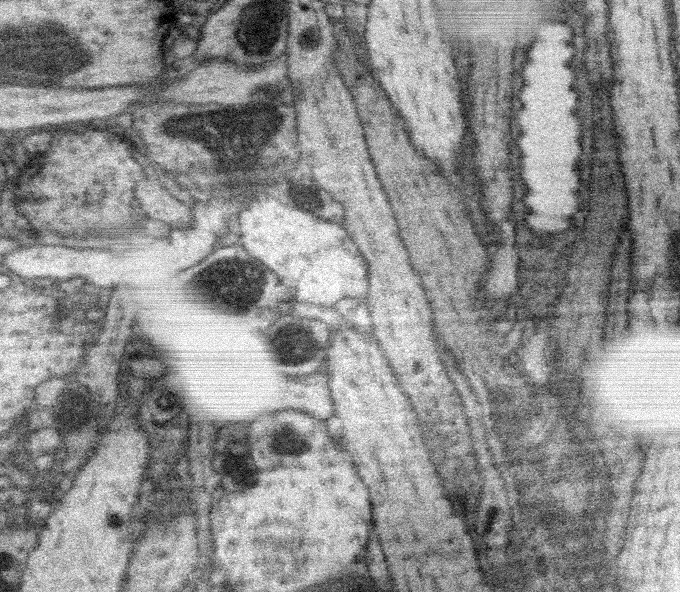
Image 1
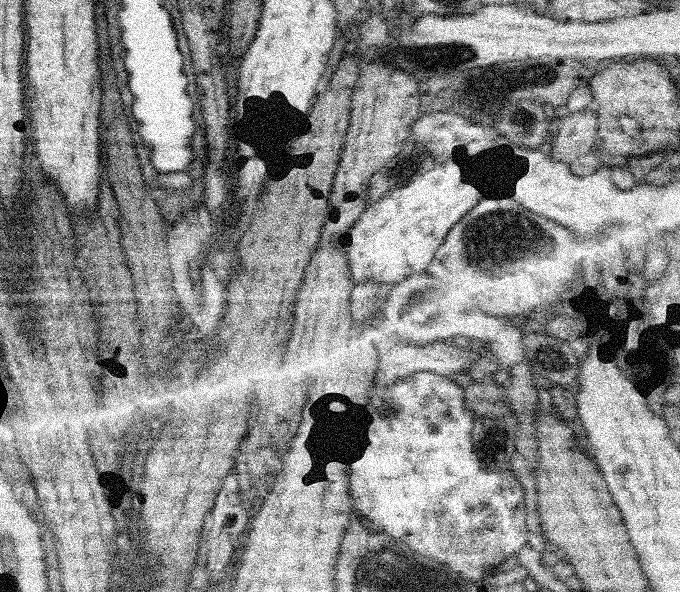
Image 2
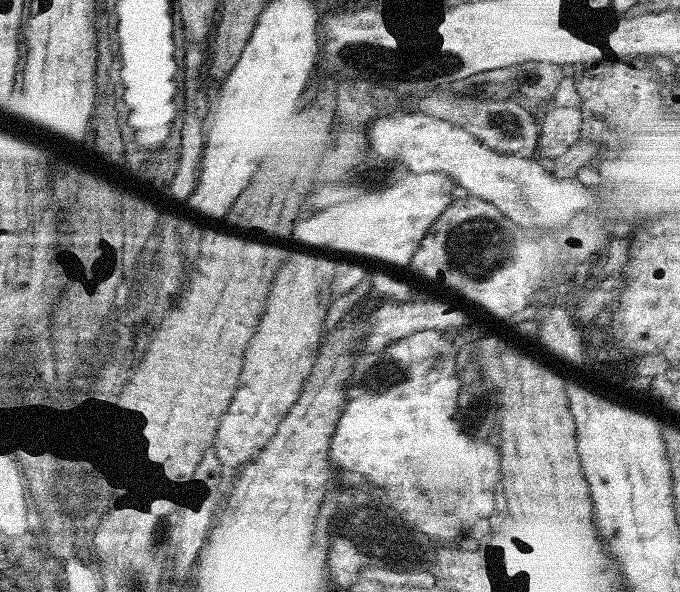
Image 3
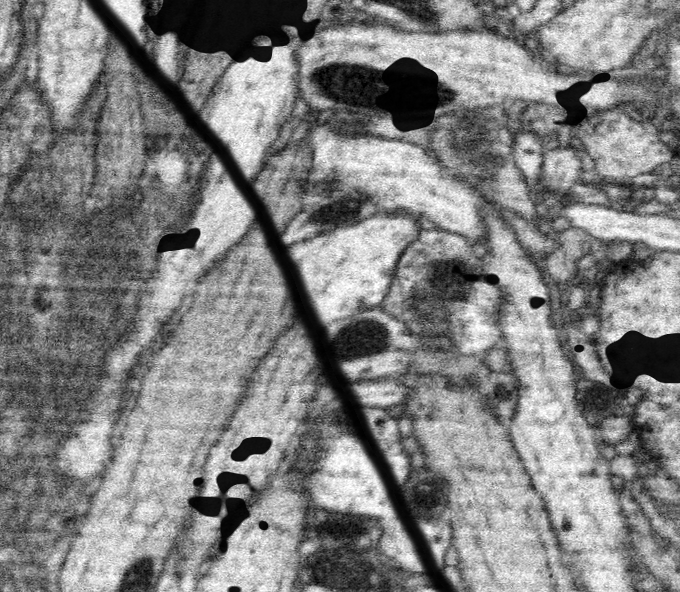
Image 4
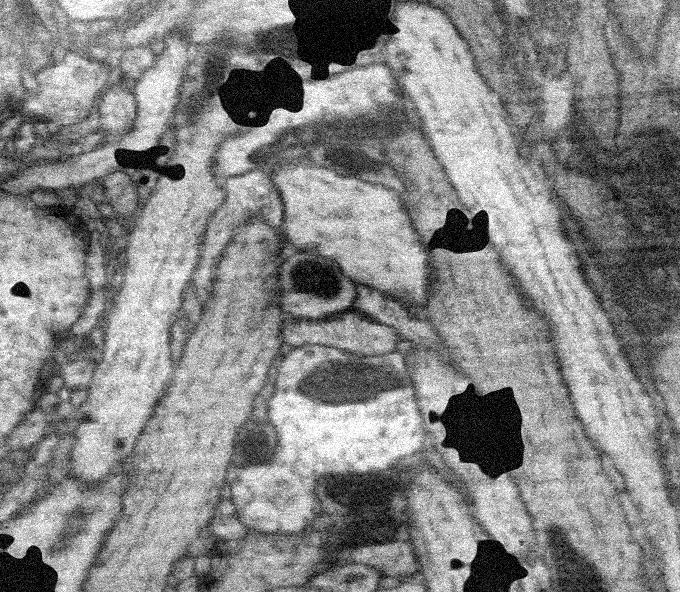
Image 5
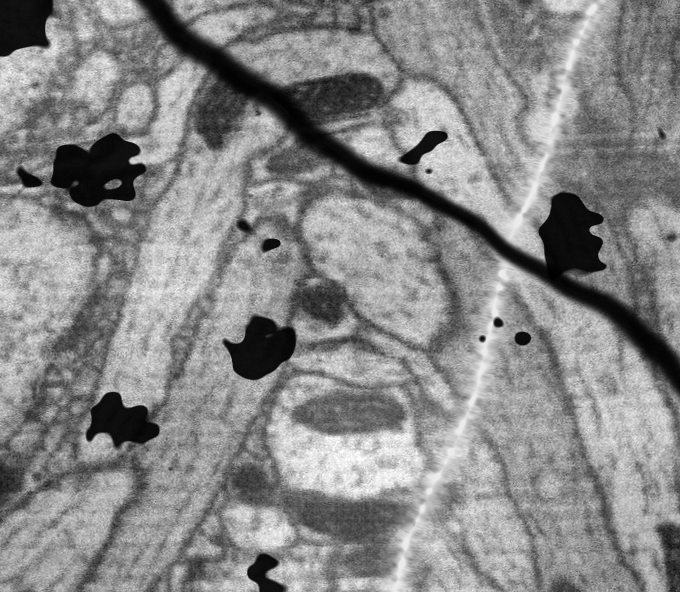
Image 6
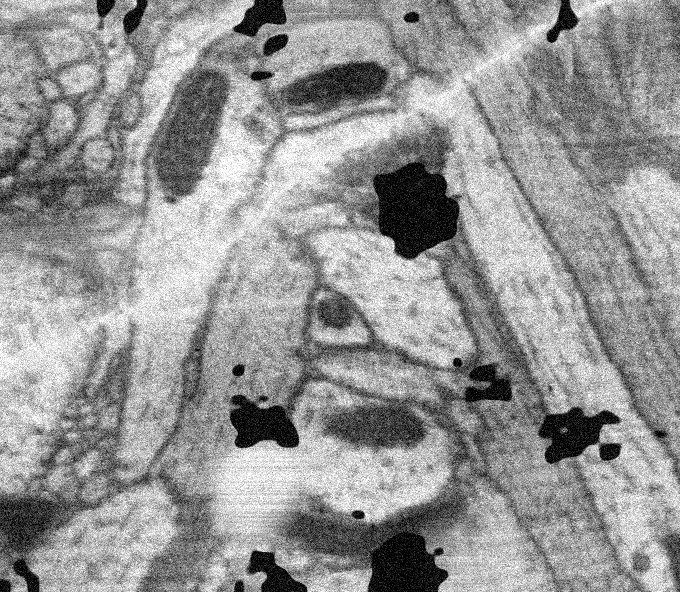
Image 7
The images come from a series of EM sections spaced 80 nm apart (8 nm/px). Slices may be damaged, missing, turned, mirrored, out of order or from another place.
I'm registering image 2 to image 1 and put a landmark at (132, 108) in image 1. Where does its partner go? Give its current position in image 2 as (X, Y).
(576, 47)

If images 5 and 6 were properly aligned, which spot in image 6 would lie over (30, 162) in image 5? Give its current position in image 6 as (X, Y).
(41, 164)

